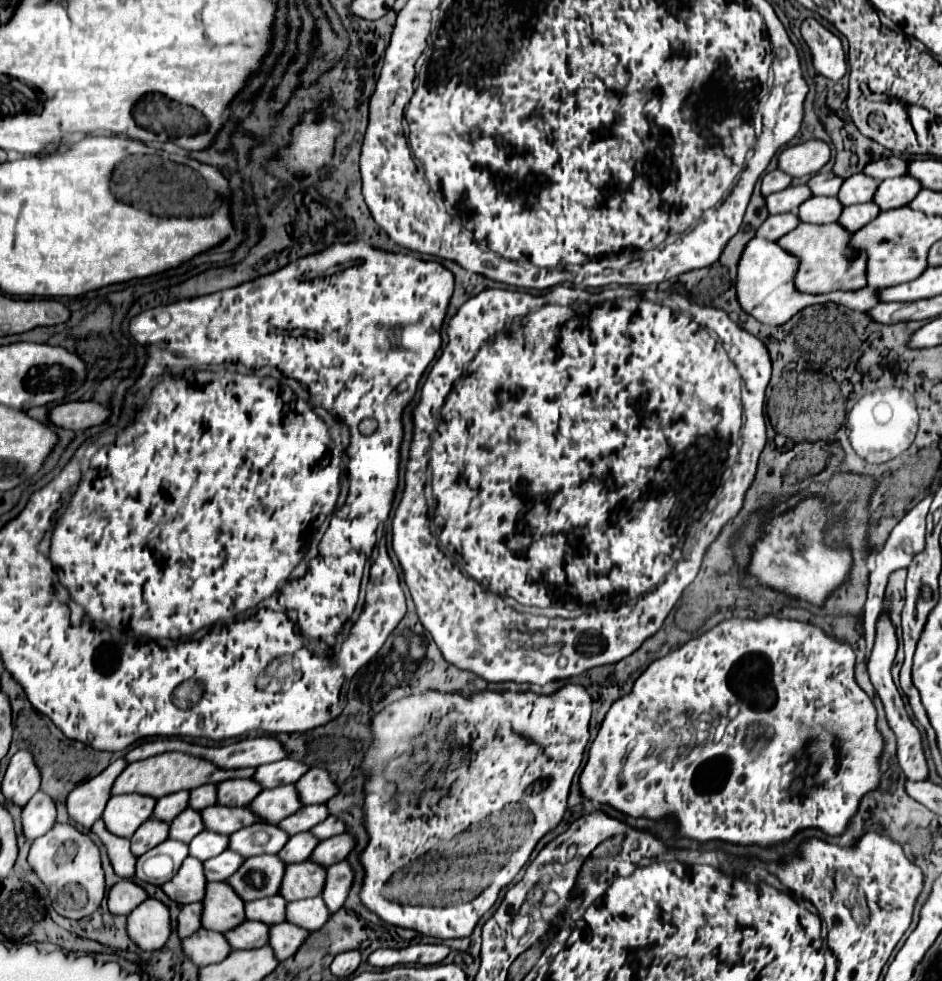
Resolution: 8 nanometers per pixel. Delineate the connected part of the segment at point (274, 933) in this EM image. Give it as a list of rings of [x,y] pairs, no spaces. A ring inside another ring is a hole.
[[[290,922],[270,926],[270,946],[274,948],[278,960],[292,958],[298,952],[298,948],[308,940],[308,936],[310,932],[306,928],[300,928]]]

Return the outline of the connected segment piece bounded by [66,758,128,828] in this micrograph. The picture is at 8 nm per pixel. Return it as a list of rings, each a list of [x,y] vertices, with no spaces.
[[[124,758],[112,762],[104,772],[98,776],[86,780],[86,784],[80,784],[80,788],[74,788],[74,792],[68,794],[66,808],[72,820],[82,824],[84,828],[90,828],[94,820],[98,820],[106,808],[106,802],[110,800],[110,790],[118,774],[128,766]]]

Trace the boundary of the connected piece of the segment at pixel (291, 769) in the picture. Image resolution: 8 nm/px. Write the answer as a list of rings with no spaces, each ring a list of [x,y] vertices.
[[[284,758],[280,762],[258,766],[254,780],[262,788],[276,788],[276,786],[284,786],[284,784],[296,784],[306,772],[308,772],[306,764]]]

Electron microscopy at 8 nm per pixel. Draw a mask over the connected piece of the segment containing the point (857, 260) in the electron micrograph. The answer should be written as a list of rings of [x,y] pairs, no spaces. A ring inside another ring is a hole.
[[[838,222],[830,224],[800,224],[796,230],[788,232],[778,240],[782,248],[800,258],[800,270],[796,276],[796,288],[808,294],[824,294],[834,290],[858,290],[866,286],[866,260],[864,250],[854,252],[850,246],[852,232],[842,228]]]

